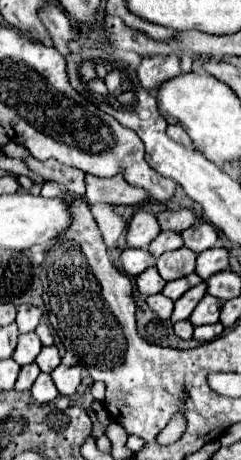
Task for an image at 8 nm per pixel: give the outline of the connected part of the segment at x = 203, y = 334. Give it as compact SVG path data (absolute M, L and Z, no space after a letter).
M217 322L217 324L211 324L211 326L197 326L195 328L195 334L193 334L193 338L195 340L199 340L199 342L209 342L209 340L213 340L213 338L217 338L217 336L221 336L223 334L223 324L221 322Z

